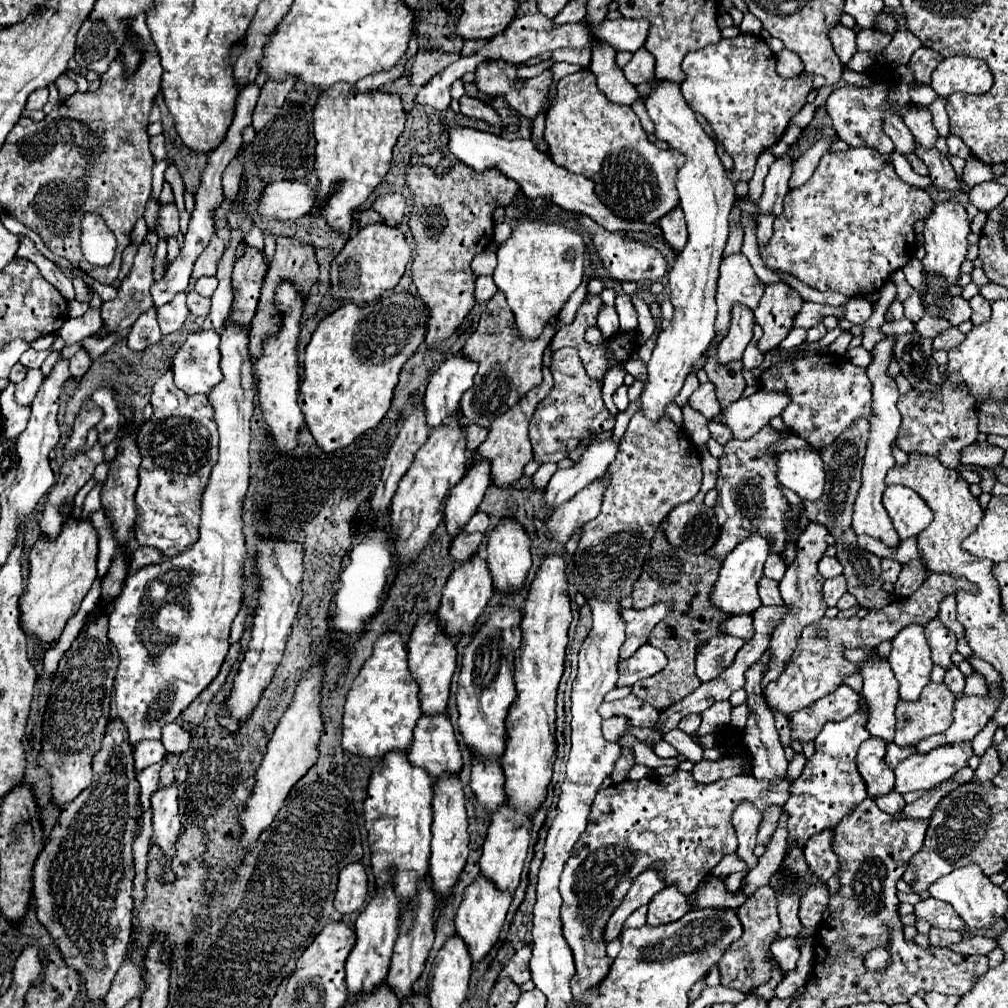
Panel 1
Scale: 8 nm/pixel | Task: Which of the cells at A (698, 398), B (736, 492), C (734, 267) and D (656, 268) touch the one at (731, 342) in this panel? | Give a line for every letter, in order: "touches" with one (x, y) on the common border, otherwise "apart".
A: apart
B: apart
C: touches (730, 319)
D: apart

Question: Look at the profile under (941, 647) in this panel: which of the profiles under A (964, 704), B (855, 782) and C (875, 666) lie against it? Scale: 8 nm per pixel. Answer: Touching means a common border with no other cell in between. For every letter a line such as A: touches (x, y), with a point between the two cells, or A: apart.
A: apart
B: apart
C: apart

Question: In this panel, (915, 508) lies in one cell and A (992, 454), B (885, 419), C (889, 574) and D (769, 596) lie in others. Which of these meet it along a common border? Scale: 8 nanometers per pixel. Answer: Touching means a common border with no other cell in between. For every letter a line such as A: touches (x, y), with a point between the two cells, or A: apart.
A: apart
B: touches (888, 516)
C: apart
D: apart

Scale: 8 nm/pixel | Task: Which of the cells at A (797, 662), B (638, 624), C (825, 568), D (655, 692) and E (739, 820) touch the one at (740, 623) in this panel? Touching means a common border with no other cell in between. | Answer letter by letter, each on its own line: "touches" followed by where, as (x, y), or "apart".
A: apart
B: apart
C: apart
D: touches (721, 626)
E: apart

